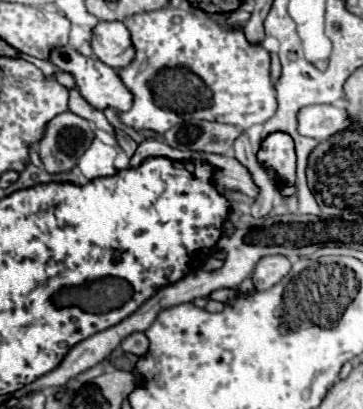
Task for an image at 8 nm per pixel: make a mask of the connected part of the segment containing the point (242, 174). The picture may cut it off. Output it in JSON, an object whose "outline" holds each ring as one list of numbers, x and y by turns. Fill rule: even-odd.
{"outline":[[203,155,215,167,215,185,223,191,241,191,249,197,259,195,259,187,253,183,251,173,231,155]]}

